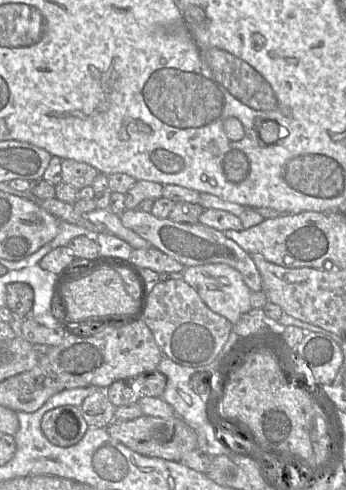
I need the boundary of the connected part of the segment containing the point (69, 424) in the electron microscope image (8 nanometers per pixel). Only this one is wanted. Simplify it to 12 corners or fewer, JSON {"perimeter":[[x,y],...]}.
{"perimeter":[[80,407],[47,411],[41,429],[52,444],[69,447],[88,424]]}

